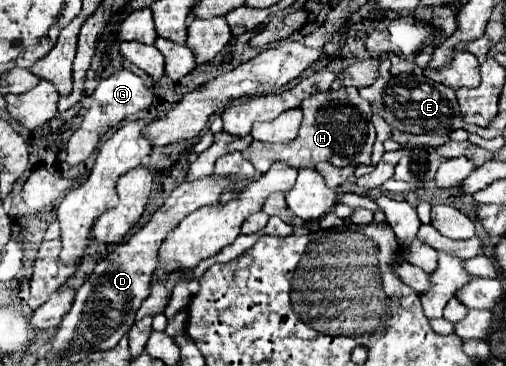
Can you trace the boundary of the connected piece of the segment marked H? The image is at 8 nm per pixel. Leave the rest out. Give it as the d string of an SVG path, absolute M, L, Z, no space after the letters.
M341 86L339 90L317 92L299 106L303 110L303 124L295 140L285 144L253 142L243 154L255 166L257 172L265 174L275 162L283 162L295 168L315 168L319 162L331 162L333 166L359 166L371 164L371 150L375 144L375 128L371 124L371 106L363 100L357 88Z

